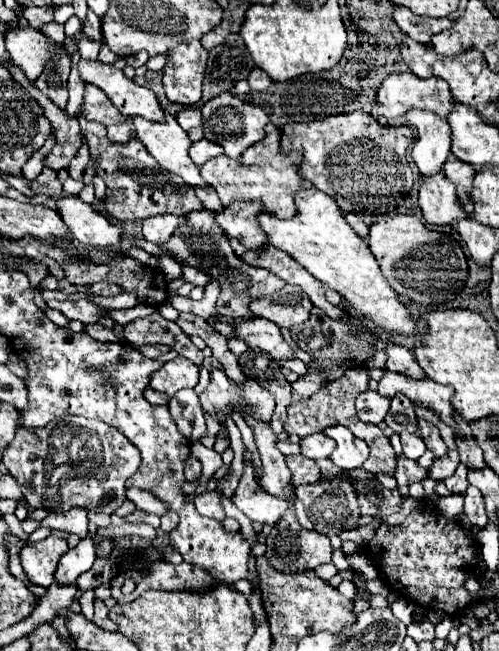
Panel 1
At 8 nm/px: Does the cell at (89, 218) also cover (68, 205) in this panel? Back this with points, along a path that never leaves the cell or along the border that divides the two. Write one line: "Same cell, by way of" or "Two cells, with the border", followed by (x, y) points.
Same cell, by way of (79, 215)

